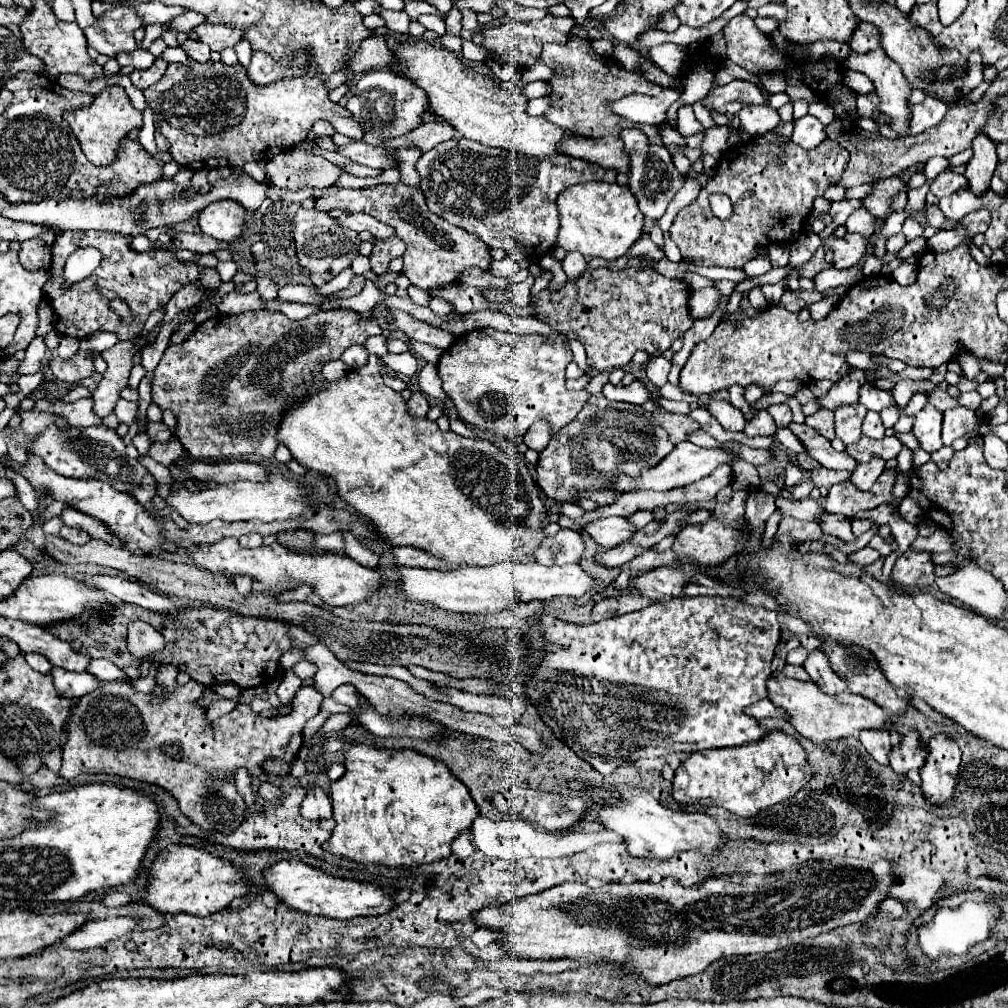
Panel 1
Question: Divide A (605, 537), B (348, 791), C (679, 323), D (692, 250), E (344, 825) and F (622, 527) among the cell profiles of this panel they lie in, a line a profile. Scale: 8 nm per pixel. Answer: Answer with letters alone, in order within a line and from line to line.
A F
B E
C
D

